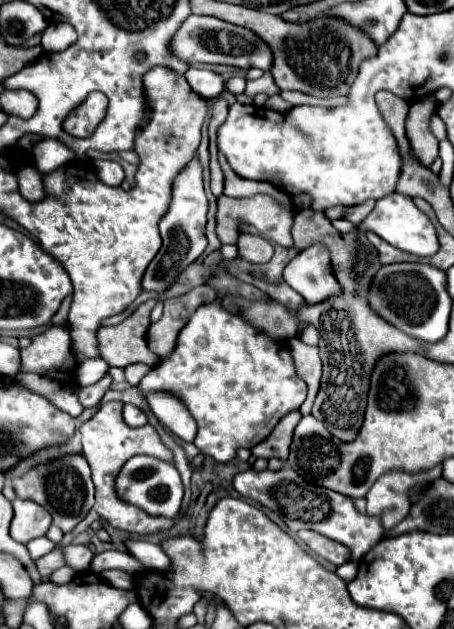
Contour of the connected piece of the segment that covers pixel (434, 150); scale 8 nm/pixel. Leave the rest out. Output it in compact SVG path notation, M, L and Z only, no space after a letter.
M426 96L410 106L410 114L406 118L406 136L424 166L430 166L438 158L438 140L430 130L430 118L436 108L436 98Z

